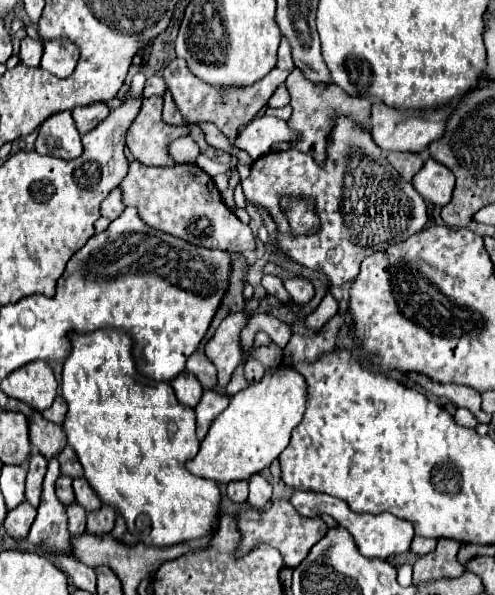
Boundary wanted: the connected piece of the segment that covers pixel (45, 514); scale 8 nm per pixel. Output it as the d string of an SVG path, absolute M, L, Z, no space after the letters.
M52 457L48 463L48 473L44 477L44 491L38 515L26 537L26 541L32 547L44 545L56 551L66 551L68 547L70 533L66 529L66 507L58 501L54 493L54 481L58 479L58 475L60 475L60 461L58 457Z

